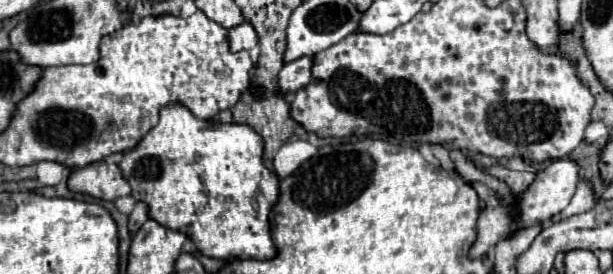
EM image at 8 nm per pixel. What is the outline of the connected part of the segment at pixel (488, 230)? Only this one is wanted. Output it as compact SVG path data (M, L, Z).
M554 160L550 166L546 166L542 172L536 174L532 186L528 186L528 190L524 190L524 194L512 192L512 198L516 200L514 204L502 204L500 194L496 194L492 188L488 188L482 182L468 182L476 190L476 194L480 196L480 202L484 204L480 210L480 216L478 216L478 238L472 244L468 258L486 256L490 248L494 248L500 240L510 238L520 228L528 228L528 226L536 226L536 224L540 224L540 226L548 224L552 220L552 216L560 214L568 206L568 202L572 200L578 178L580 178L580 168L576 162Z

